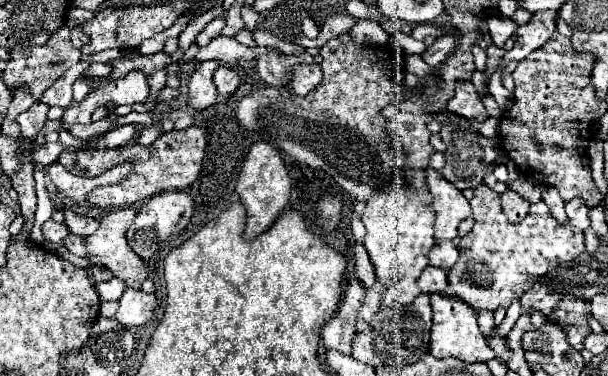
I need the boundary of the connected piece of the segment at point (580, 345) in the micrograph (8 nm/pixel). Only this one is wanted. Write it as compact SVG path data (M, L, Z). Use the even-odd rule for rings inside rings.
M564 295L558 307L548 315L548 321L558 323L560 327L566 329L568 333L568 343L576 349L584 349L584 339L590 333L588 325L588 307L584 297L574 297L574 295Z

